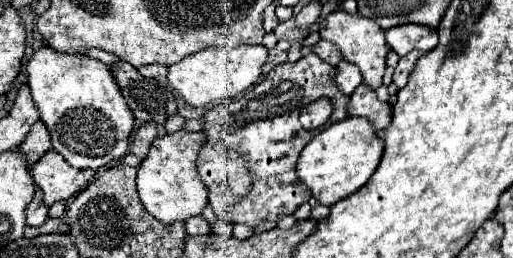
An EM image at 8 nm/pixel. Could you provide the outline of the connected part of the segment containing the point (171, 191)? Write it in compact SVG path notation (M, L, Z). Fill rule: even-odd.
M179 130L175 134L157 136L151 144L147 158L141 162L137 172L137 192L141 204L149 214L165 224L185 222L199 216L207 206L207 186L201 182L197 172L197 156L205 144L203 132Z

